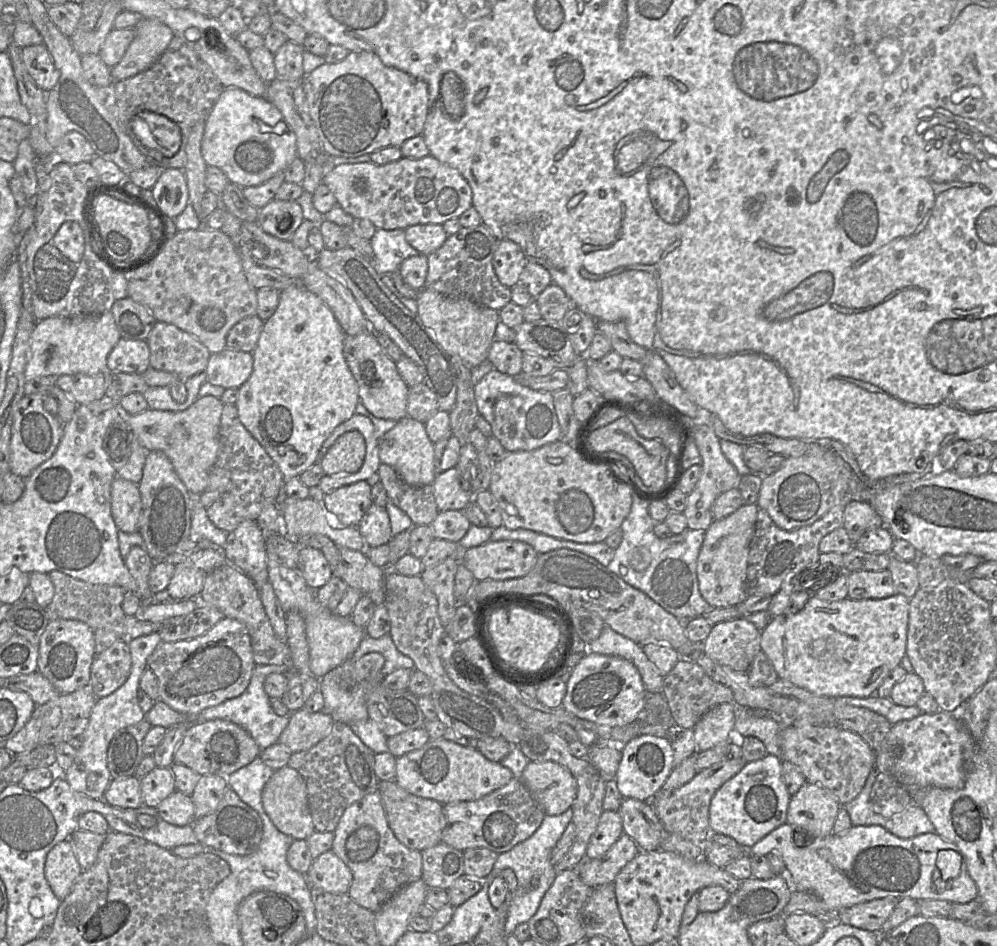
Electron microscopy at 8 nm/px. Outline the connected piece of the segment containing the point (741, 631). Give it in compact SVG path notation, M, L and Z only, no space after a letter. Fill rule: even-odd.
M746 618L721 622L713 625L710 634L702 643L701 651L720 665L736 672L747 673L755 656L761 650L761 631Z

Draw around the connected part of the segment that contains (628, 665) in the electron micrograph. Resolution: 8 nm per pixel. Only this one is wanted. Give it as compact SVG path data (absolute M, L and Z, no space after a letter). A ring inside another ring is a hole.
M588 652L568 677L562 707L579 718L600 725L623 726L639 718L639 713L646 708L647 695L639 671L632 662L619 656Z

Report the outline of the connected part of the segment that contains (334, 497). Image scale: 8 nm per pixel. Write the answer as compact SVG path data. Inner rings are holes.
M362 480L325 494L323 500L318 502L332 527L342 529L358 526L373 504L371 490L368 481Z

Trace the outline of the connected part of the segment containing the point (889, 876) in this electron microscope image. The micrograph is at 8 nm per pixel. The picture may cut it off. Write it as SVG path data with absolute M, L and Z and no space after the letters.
M787 822L775 828L748 851L750 855L779 853L785 874L793 890L810 892L827 907L827 915L856 904L878 898L914 900L945 900L950 903L968 903L977 899L977 886L967 871L967 863L959 847L943 839L936 832L925 833L913 838L903 839L895 836L881 826L853 826L841 835L808 840L805 846L795 846L796 827Z

